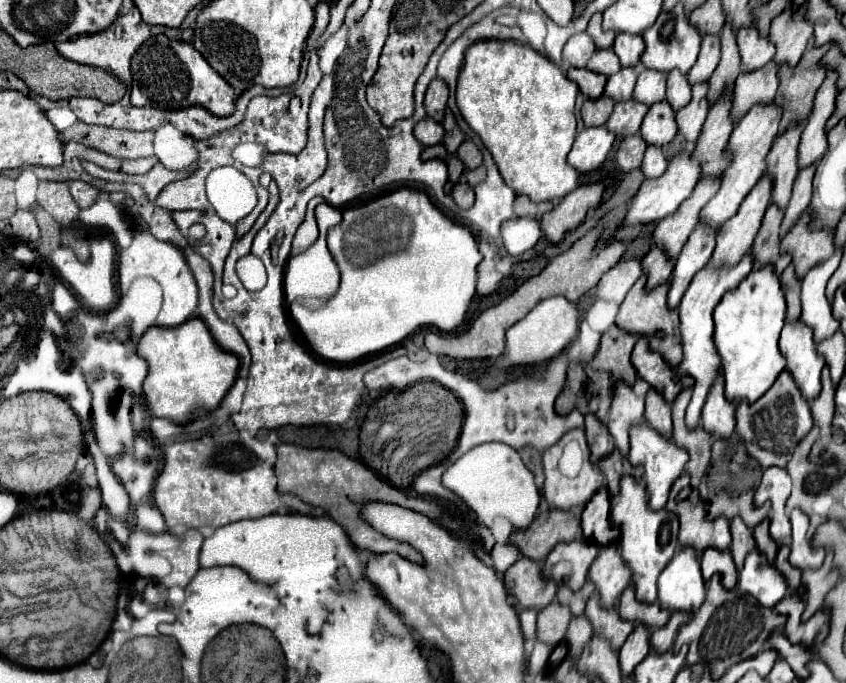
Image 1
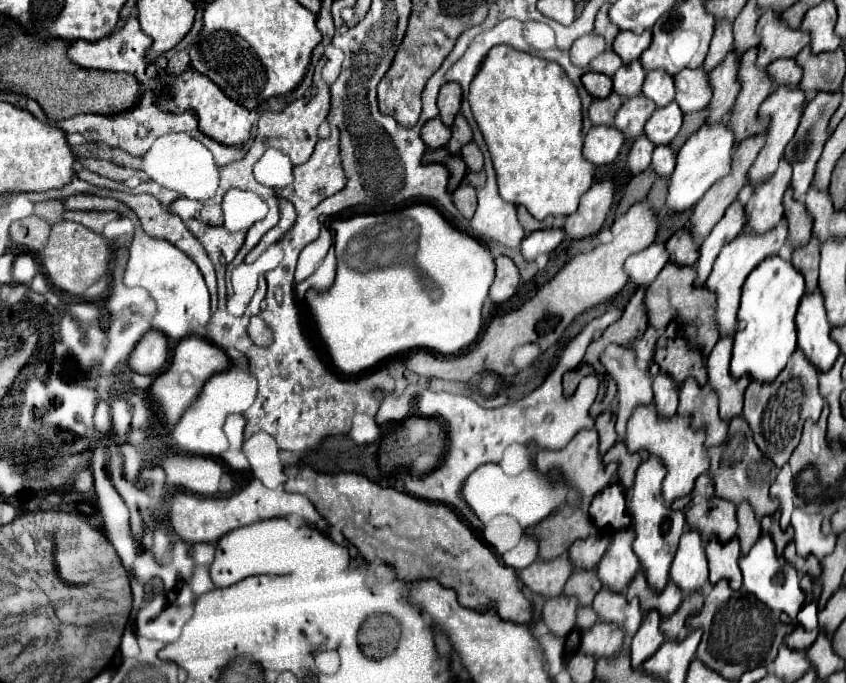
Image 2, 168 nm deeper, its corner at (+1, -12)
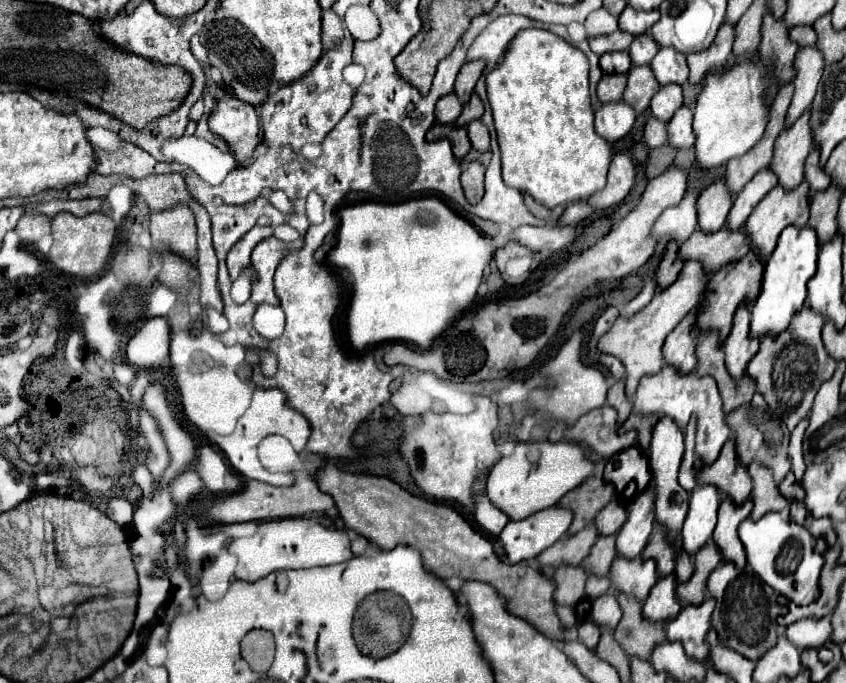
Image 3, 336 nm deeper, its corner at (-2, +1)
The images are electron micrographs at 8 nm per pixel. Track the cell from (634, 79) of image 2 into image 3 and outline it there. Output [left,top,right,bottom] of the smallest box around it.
[629,34,659,66]

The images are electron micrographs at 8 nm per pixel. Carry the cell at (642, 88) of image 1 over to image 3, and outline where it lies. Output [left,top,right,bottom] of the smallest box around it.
[651,48,689,86]

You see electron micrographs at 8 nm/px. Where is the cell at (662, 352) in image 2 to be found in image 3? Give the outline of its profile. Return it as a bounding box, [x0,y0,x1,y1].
[697,254,763,342]

